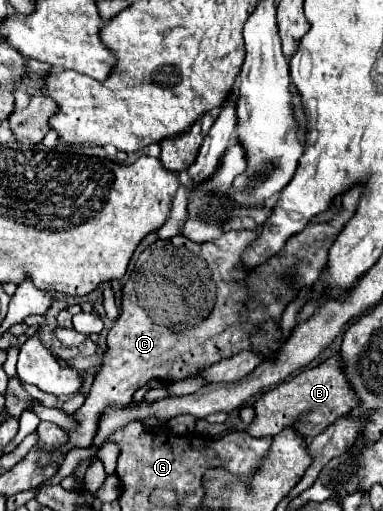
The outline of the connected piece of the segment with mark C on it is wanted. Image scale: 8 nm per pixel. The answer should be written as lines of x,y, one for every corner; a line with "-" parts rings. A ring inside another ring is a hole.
353,187
351,193
343,195
341,207
337,209
337,213
333,215
331,221
309,223
305,227
305,231
293,235
287,241
287,247
283,247
275,257
271,257
261,267
253,269
249,275
245,275
239,269
239,261
241,261
241,255
247,249
247,245
257,239
255,231
227,231
219,239
203,241
203,243
197,243
197,241
191,241
183,235
177,235
171,239
157,239
151,247
147,247
141,253
141,257
137,259
135,269
129,275
127,283
123,285
121,313
107,335
109,351
105,353
105,363
103,363
101,371
97,373
85,403
75,413
77,427
73,431
67,431
67,443
62,451
68,452
71,447
83,447
83,449
91,447
103,411
107,407
129,405
133,393
137,389
141,389
147,381
169,383
167,379
175,379
175,381
185,379
203,367
209,367
221,359
233,357
233,355
249,349
251,347
249,339
251,339
253,331
257,331
257,323
263,323
265,319
275,319
279,323
285,307
295,299
297,287
313,285
319,279
319,273
323,271
323,267
327,263
327,259
325,259
327,249
335,241
339,231
345,227
345,223
355,215
361,193
363,193
363,187
-
285,273
299,273
299,275
295,275
295,287
287,285

